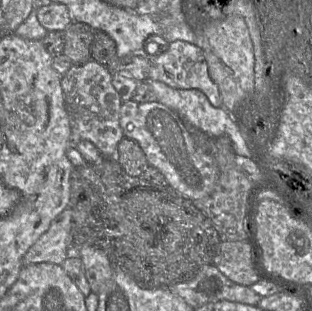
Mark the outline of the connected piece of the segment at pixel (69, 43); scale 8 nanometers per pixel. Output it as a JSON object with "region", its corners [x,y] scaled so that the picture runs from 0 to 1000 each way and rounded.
{"region":[[[231,71],[205,96],[202,174],[224,186],[234,209],[266,209],[292,190],[288,151],[304,96],[276,74]]]}

